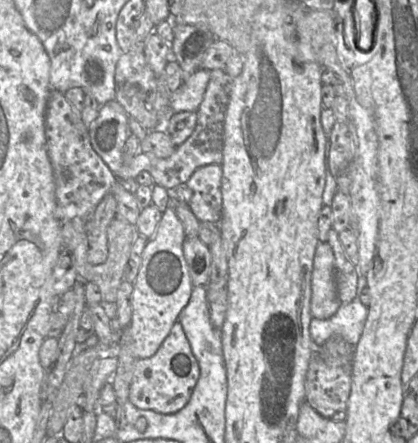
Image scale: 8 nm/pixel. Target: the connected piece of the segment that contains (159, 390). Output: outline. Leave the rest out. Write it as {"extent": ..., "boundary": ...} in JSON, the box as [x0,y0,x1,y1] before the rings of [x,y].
{"extent":[129,322,200,414],"boundary":[[[175,322],[169,335],[151,357],[136,359],[129,385],[129,401],[139,409],[160,414],[174,414],[190,400],[200,376],[200,367],[180,322]]]}

